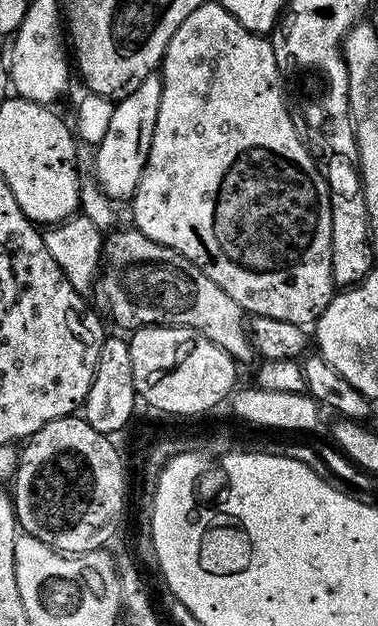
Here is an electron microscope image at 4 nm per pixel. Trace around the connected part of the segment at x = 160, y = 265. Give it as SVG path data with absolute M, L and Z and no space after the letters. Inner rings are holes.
M134 227L114 230L103 241L103 264L101 267L101 283L103 279L103 299L107 302L107 311L114 321L125 331L139 327L183 327L201 332L219 348L229 352L236 362L254 360L254 347L251 344L247 328L247 315L243 307L237 305L233 297L215 281L206 277L188 258L181 256L168 246L158 245L155 241L141 234Z

